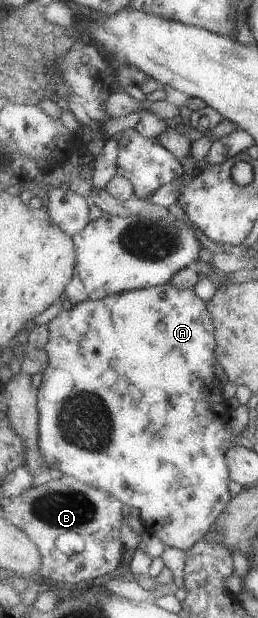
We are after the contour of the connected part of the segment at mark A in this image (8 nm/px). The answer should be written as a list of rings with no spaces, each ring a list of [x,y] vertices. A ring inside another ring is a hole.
[[[168,283],[153,287],[146,287],[143,289],[136,289],[126,292],[121,292],[120,294],[110,295],[106,298],[98,300],[87,300],[80,304],[73,306],[69,310],[62,310],[55,319],[50,323],[52,340],[48,343],[47,351],[50,353],[50,368],[46,370],[43,375],[43,380],[40,392],[40,408],[41,408],[41,429],[40,429],[40,450],[42,450],[42,456],[44,456],[44,466],[46,468],[58,468],[64,475],[76,476],[78,480],[86,482],[86,484],[95,485],[96,488],[106,489],[110,491],[113,495],[119,497],[120,500],[126,504],[126,506],[132,506],[132,508],[139,508],[141,510],[141,518],[146,522],[148,532],[159,537],[166,545],[172,545],[176,548],[181,548],[182,550],[190,550],[194,548],[196,543],[204,540],[211,532],[212,528],[215,527],[216,522],[220,516],[228,510],[228,506],[232,502],[232,494],[230,494],[230,481],[231,481],[231,469],[228,464],[228,451],[234,444],[234,440],[238,438],[234,432],[230,431],[230,413],[233,402],[230,402],[224,396],[224,385],[216,376],[216,370],[218,370],[219,360],[216,356],[216,350],[218,346],[217,339],[217,328],[215,316],[212,314],[211,308],[208,306],[207,302],[204,302],[198,294],[196,294],[195,289],[183,289],[177,287],[175,284]]]

